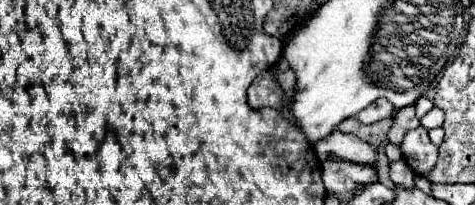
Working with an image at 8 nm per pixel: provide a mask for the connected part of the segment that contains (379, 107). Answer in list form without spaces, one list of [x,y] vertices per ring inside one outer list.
[[[377,99],[375,103],[371,103],[371,105],[365,107],[363,111],[359,111],[359,113],[355,115],[355,119],[361,121],[361,123],[365,123],[365,125],[371,125],[371,123],[377,123],[377,121],[381,121],[381,119],[391,117],[393,111],[395,111],[395,109],[393,109],[393,105],[391,105],[387,99]]]

